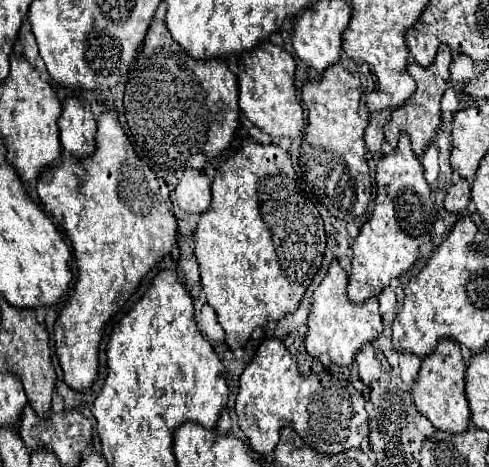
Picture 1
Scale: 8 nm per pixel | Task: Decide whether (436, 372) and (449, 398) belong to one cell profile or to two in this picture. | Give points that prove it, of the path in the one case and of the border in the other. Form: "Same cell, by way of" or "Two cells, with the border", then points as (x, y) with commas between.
Same cell, by way of (433, 388)

